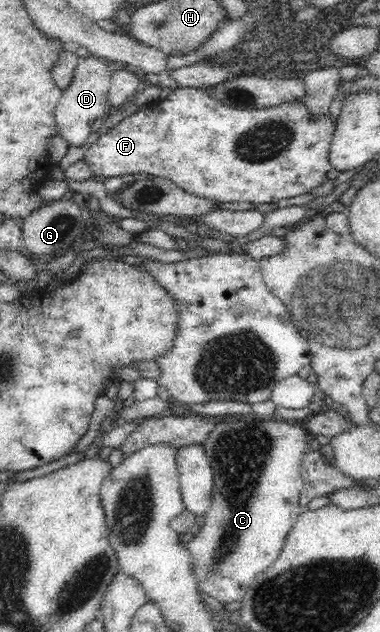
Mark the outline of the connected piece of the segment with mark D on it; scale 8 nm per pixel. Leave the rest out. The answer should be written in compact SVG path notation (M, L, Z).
M88 55L80 59L80 64L74 72L73 81L62 93L60 102L55 110L55 120L59 134L67 142L67 145L84 146L92 132L92 124L99 118L105 118L108 109L107 96L111 87L111 74L106 61Z

